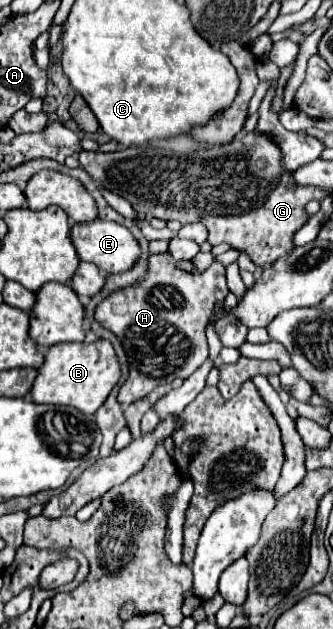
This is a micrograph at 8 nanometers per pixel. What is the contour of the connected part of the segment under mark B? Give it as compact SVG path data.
M97 340L93 344L55 344L45 352L45 364L39 368L31 398L37 404L73 406L85 414L95 414L119 378L119 358L109 340Z

